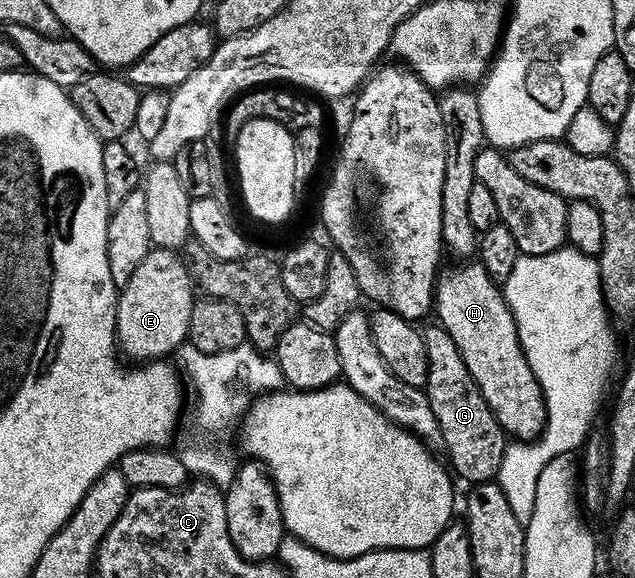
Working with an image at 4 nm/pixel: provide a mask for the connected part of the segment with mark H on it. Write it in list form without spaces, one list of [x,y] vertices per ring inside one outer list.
[[[477,261],[463,262],[455,271],[443,270],[436,280],[436,315],[437,311],[437,322],[450,334],[452,341],[456,341],[456,349],[460,349],[464,365],[468,365],[468,373],[472,373],[484,401],[488,401],[488,409],[492,409],[502,430],[518,441],[538,438],[546,427],[546,402],[536,381],[536,373],[532,373],[520,345],[516,321],[499,284],[490,278],[490,274]]]

